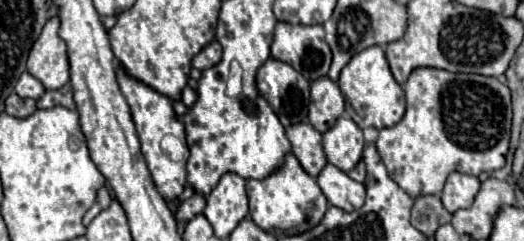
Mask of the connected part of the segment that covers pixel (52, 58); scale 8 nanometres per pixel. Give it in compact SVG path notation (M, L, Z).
M55 16L45 24L27 60L27 72L35 76L45 86L45 90L59 90L69 82L67 48L57 30L59 18Z

